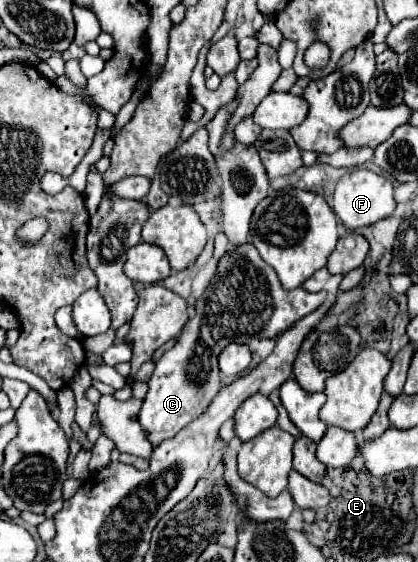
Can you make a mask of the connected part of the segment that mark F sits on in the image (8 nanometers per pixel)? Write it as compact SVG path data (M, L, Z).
M353 169L351 173L345 173L335 187L333 211L349 231L373 225L373 223L389 217L395 211L393 185L387 177L377 175L369 169Z

